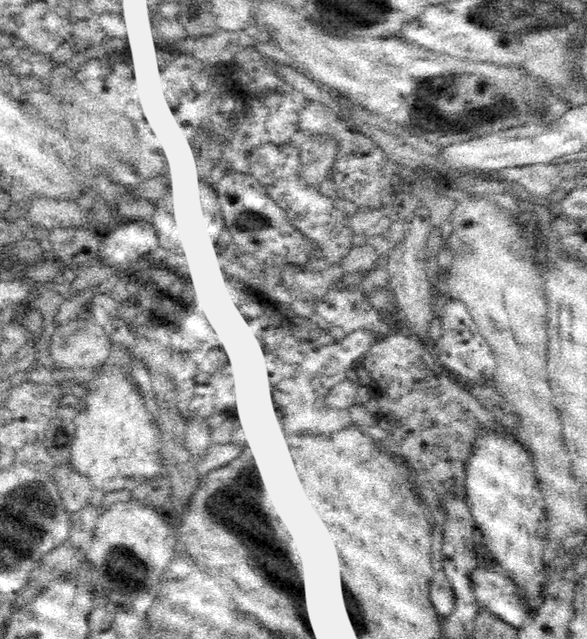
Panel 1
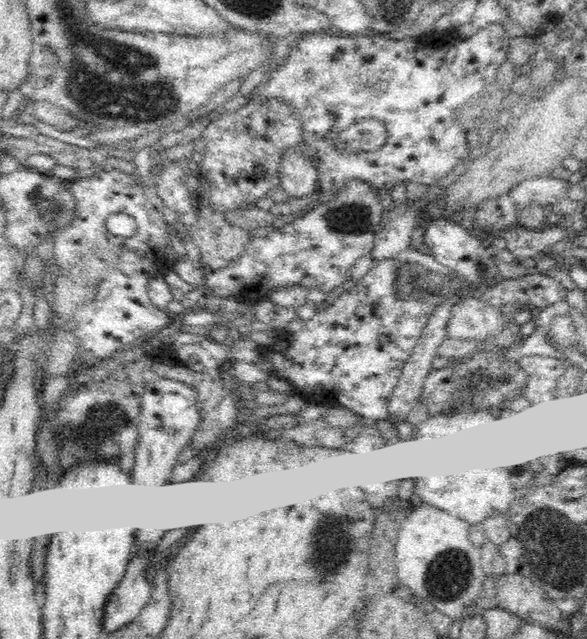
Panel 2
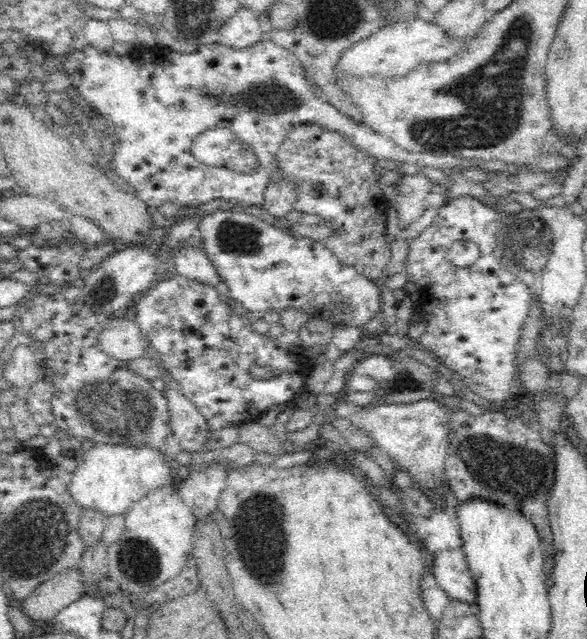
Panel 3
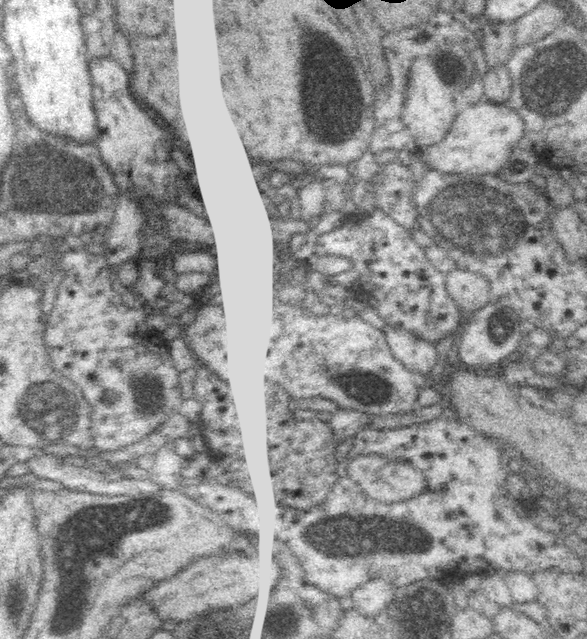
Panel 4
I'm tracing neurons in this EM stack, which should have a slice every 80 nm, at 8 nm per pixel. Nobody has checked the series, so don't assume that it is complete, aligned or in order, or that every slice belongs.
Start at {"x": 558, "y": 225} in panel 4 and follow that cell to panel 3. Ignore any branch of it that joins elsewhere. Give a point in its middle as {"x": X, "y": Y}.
{"x": 22, "y": 371}

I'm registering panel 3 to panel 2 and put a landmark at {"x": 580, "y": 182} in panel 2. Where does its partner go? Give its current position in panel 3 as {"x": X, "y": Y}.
{"x": 4, "y": 202}

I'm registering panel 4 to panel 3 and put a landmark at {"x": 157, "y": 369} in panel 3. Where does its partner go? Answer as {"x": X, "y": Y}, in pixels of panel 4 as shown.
{"x": 439, "y": 260}

